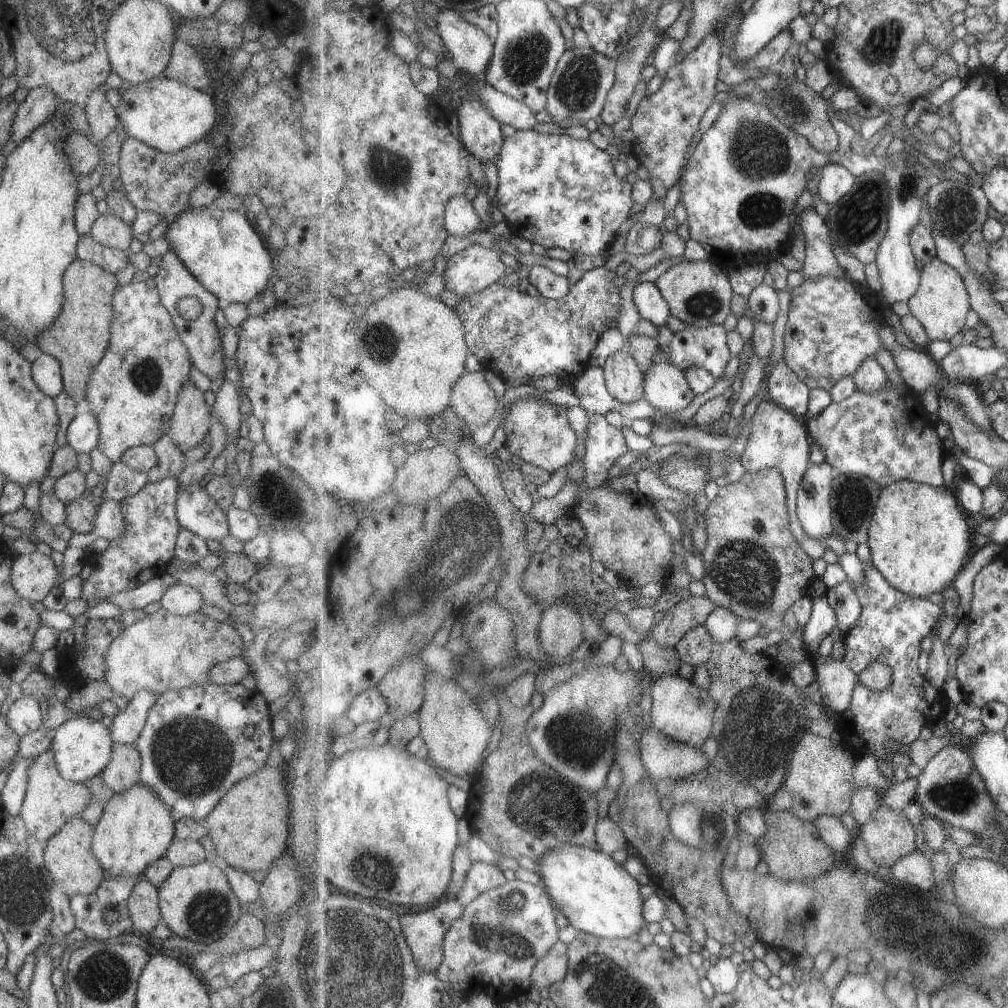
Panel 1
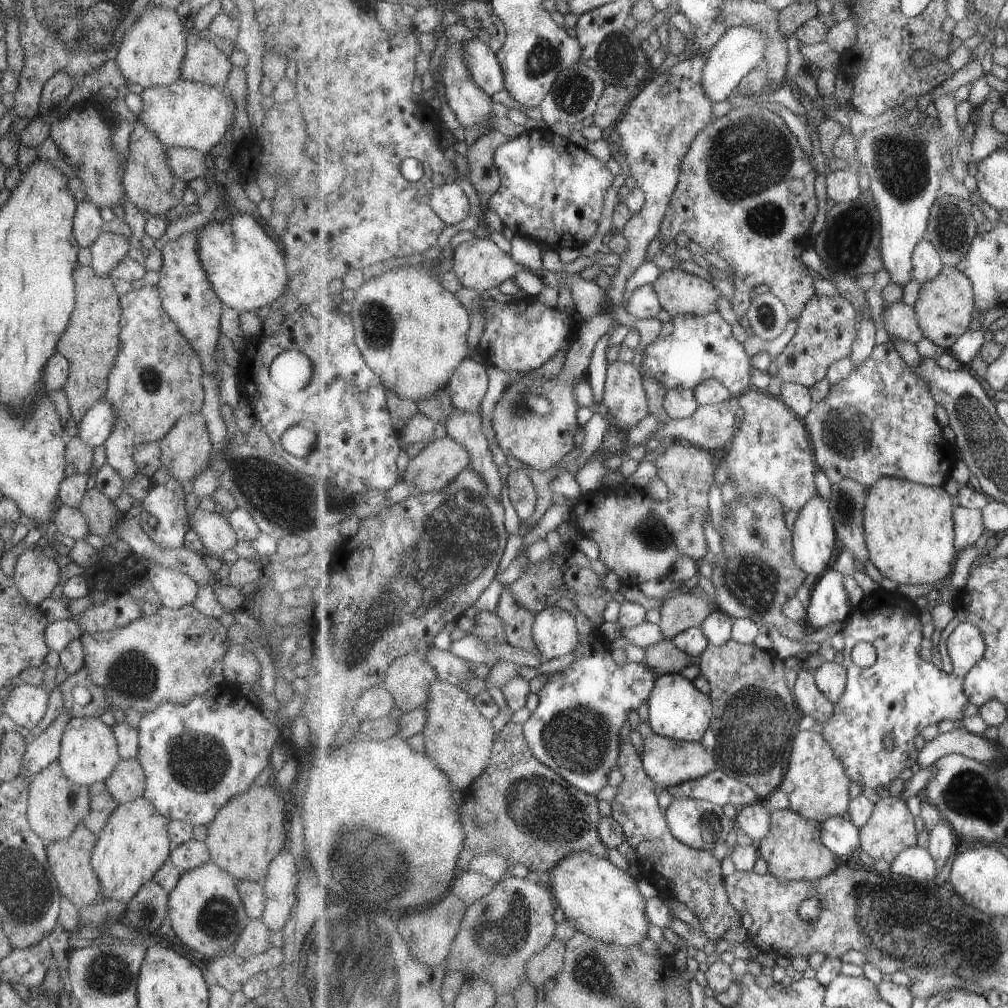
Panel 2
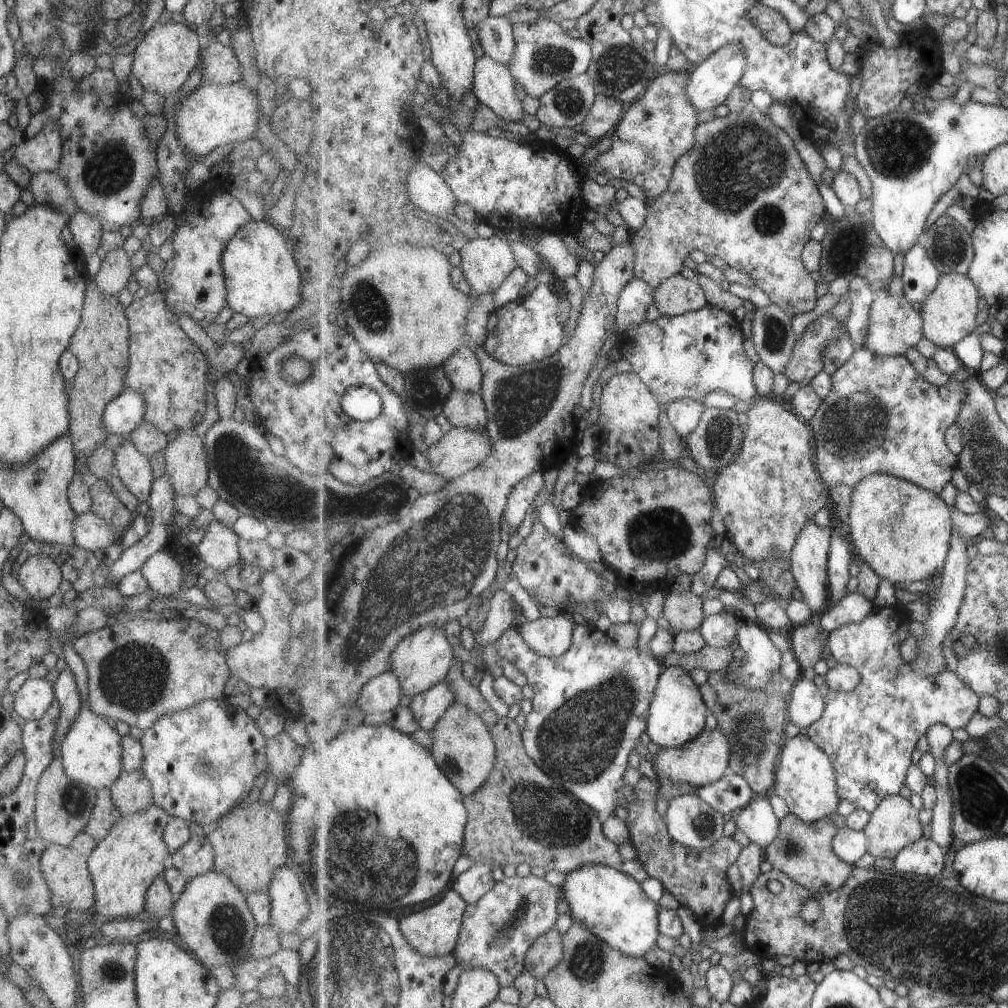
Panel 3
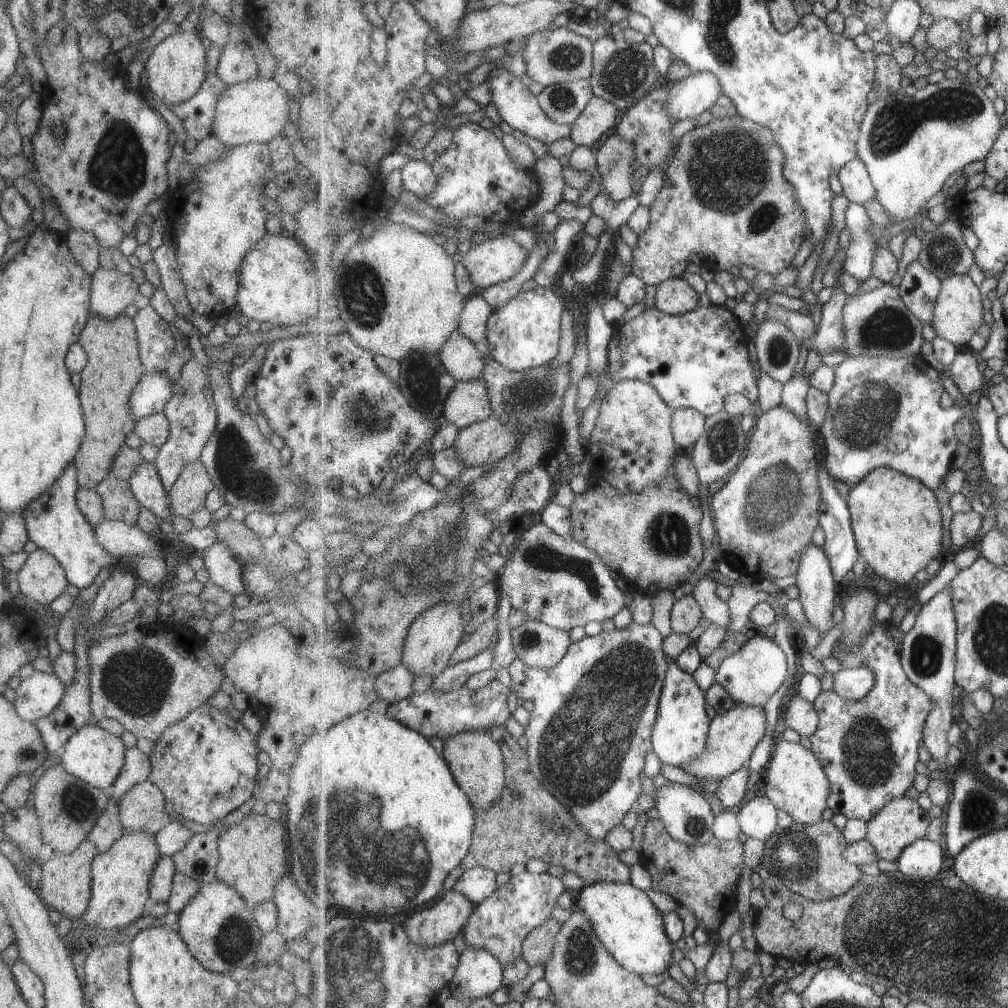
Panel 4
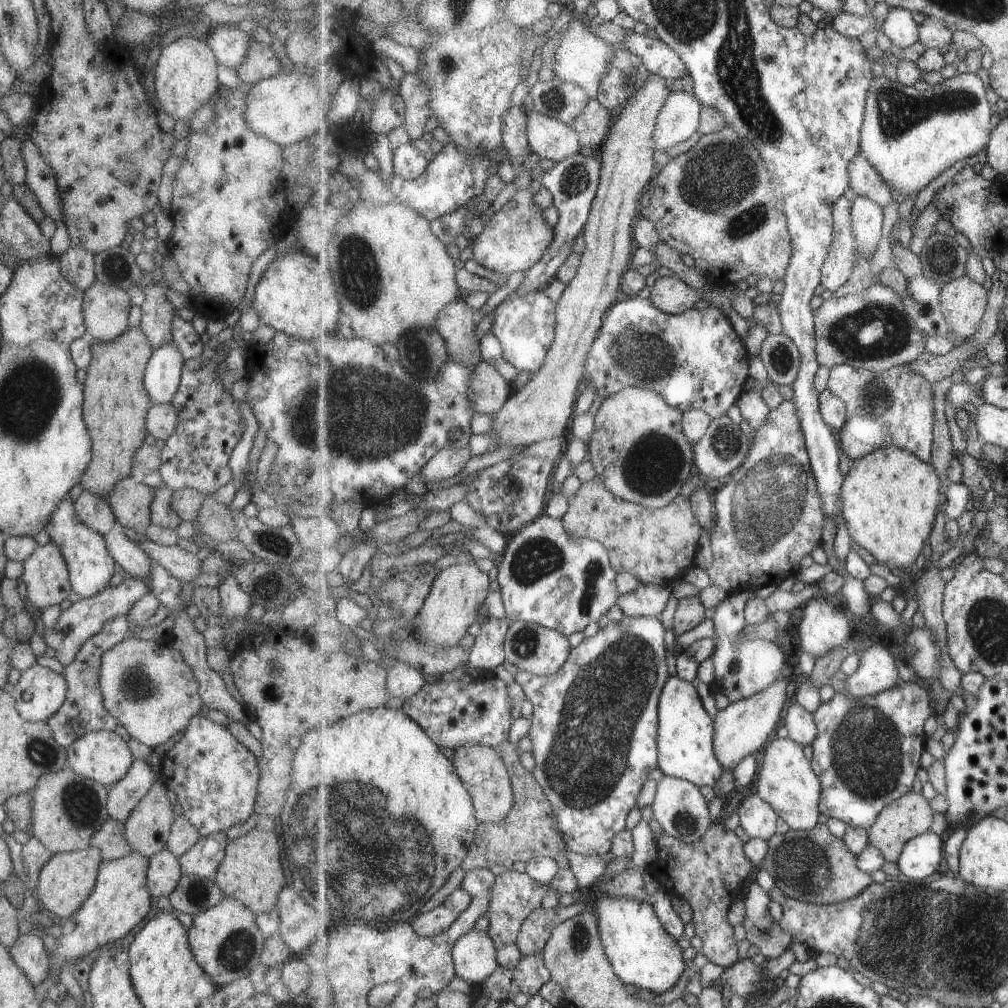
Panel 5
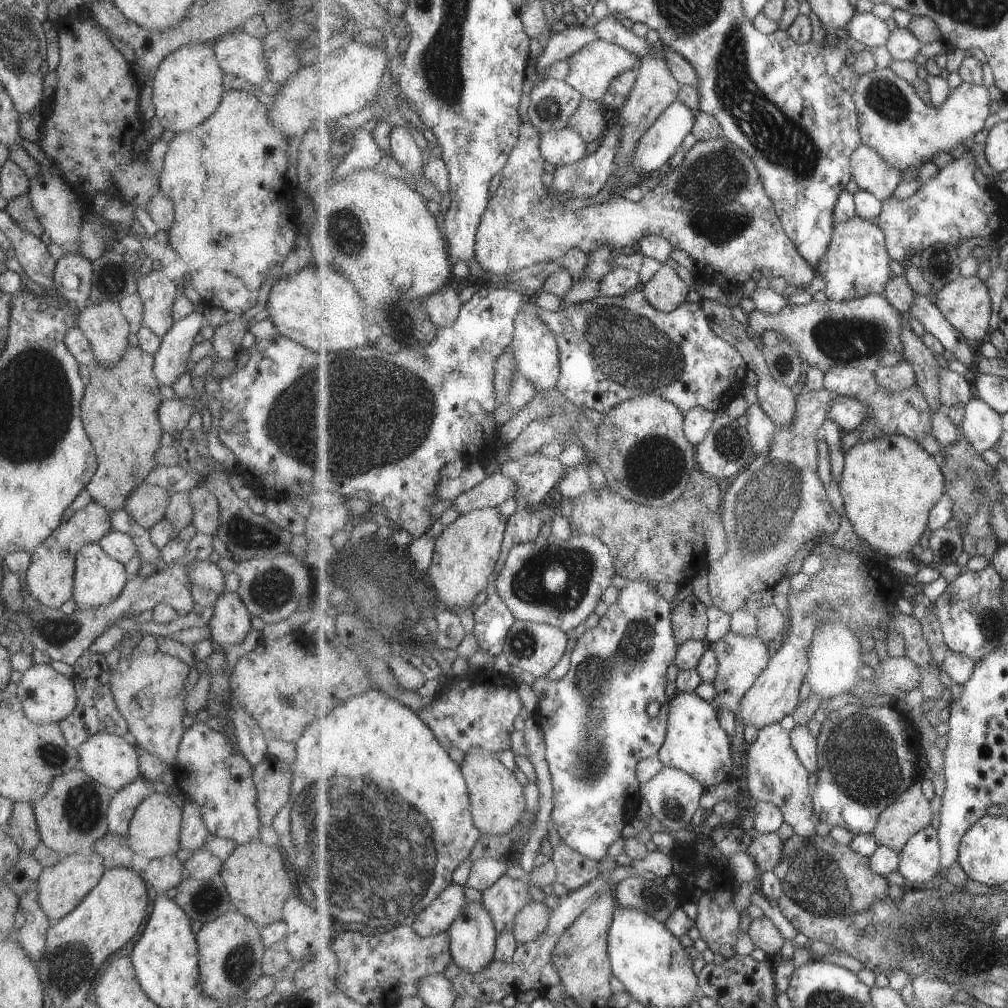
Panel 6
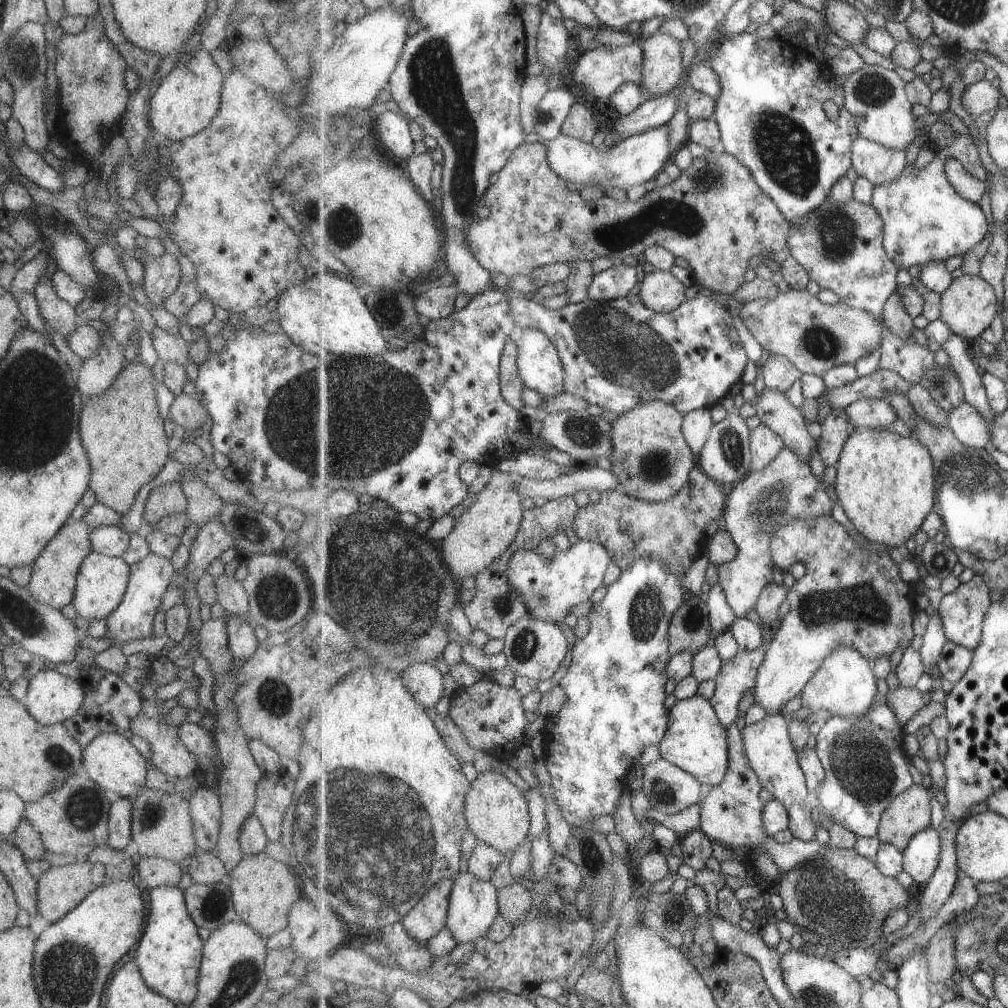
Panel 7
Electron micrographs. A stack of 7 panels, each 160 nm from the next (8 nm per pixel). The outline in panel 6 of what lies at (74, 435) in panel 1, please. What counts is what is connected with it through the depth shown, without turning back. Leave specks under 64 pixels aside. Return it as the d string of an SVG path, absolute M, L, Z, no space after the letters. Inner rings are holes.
M192 312L181 320L174 321L171 328L161 337L152 362L152 373L159 386L171 386L191 365L189 350L197 342L194 336L199 332L202 317L201 313Z

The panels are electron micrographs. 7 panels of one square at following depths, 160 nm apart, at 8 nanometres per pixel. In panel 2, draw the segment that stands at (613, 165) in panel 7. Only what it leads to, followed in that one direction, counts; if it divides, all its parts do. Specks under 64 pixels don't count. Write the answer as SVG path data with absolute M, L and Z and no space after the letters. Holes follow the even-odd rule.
M745 25L731 27L721 40L706 54L707 64L704 68L702 85L708 97L715 103L733 96L736 88L764 58L764 52L768 46L768 38L763 31L758 31L755 27ZM480 38L462 41L462 57L475 82L491 97L504 90L502 66L497 53Z

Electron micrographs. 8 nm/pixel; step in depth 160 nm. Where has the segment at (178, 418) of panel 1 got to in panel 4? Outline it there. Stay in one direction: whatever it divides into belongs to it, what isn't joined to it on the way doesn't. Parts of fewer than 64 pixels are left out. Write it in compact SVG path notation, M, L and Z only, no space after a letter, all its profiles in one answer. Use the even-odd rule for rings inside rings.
M186 462L167 492L173 516L187 517L199 510L204 506L207 492L213 488L211 477L201 462Z

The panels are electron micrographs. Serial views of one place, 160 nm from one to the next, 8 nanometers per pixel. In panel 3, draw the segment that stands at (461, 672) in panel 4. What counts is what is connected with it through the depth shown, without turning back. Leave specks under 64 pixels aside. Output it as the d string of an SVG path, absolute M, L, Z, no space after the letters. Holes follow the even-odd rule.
M444 680L415 697L409 708L418 720L420 728L432 732L453 701L457 701L456 691L448 680Z

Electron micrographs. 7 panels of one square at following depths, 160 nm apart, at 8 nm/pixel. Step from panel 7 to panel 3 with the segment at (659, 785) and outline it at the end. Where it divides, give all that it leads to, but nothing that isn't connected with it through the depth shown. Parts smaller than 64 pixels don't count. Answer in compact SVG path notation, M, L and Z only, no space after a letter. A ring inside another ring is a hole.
M699 795L670 799L664 819L672 837L695 850L707 850L723 838L725 816Z

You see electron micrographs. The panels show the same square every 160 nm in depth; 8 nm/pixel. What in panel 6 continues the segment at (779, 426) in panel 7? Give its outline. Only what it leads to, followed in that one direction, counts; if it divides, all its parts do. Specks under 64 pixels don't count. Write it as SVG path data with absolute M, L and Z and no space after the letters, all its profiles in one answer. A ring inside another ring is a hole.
M775 377L763 378L757 385L757 400L770 414L777 425L789 424L797 410L797 396L790 387L781 384Z

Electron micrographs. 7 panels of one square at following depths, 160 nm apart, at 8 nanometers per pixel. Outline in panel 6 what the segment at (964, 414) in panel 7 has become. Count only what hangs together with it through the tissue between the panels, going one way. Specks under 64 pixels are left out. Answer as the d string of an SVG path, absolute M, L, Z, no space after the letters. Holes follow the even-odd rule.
M973 398L965 406L965 417L961 422L963 434L980 452L993 448L1004 433L1004 418L983 399Z

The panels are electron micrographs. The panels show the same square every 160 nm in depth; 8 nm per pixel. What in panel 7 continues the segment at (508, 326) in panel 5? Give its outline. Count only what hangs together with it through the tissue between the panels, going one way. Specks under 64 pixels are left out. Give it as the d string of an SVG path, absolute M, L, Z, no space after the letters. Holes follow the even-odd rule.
M522 330L518 340L518 367L525 386L540 392L545 398L566 392L566 372L560 350L542 330Z

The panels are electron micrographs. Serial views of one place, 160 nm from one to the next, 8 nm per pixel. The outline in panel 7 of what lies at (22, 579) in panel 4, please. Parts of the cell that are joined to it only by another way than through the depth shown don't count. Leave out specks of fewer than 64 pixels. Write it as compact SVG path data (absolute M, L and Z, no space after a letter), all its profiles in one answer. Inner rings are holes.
M69 519L57 530L53 538L49 539L45 548L37 555L37 558L33 559L32 575L26 586L35 600L57 610L72 602L79 565L92 550L90 532L91 528L83 519Z

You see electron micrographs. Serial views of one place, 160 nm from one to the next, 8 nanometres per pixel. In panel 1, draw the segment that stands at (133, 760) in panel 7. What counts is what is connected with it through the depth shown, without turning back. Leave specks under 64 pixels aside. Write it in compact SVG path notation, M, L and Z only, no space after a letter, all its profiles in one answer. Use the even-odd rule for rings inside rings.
M69 716L58 727L55 728L55 735L50 742L50 751L59 771L59 774L67 780L84 783L84 780L99 775L108 764L111 758L112 741L109 729L103 726L99 720L89 717Z

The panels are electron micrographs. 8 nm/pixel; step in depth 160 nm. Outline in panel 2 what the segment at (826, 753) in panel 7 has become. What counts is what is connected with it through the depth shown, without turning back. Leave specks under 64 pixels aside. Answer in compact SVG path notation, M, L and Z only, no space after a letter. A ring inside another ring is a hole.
M879 588L867 595L859 606L847 618L847 628L844 630L846 645L843 654L843 664L848 670L848 685L845 694L835 703L835 712L829 721L822 724L821 734L833 745L834 751L841 757L846 766L846 773L851 780L858 780L864 784L863 794L867 795L875 804L879 802L877 788L887 789L889 784L899 778L905 768L911 768L918 762L919 751L915 746L917 736L930 724L939 724L943 720L960 719L963 706L970 702L965 692L965 679L969 671L985 656L986 640L982 630L969 621L962 622L949 638L949 651L952 668L939 670L931 662L921 658L919 648L924 644L924 623L926 615L913 600L897 592ZM859 642L870 642L878 650L877 662L870 667L861 668L852 659L854 646ZM883 734L893 734L896 747L887 752L883 746Z

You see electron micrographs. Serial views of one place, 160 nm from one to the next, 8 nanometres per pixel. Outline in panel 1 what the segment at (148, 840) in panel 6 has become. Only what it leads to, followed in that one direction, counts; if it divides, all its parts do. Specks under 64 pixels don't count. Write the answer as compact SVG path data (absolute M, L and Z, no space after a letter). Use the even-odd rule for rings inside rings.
M113 743L111 748L111 758L99 775L113 793L120 793L139 782L140 754L134 743Z

